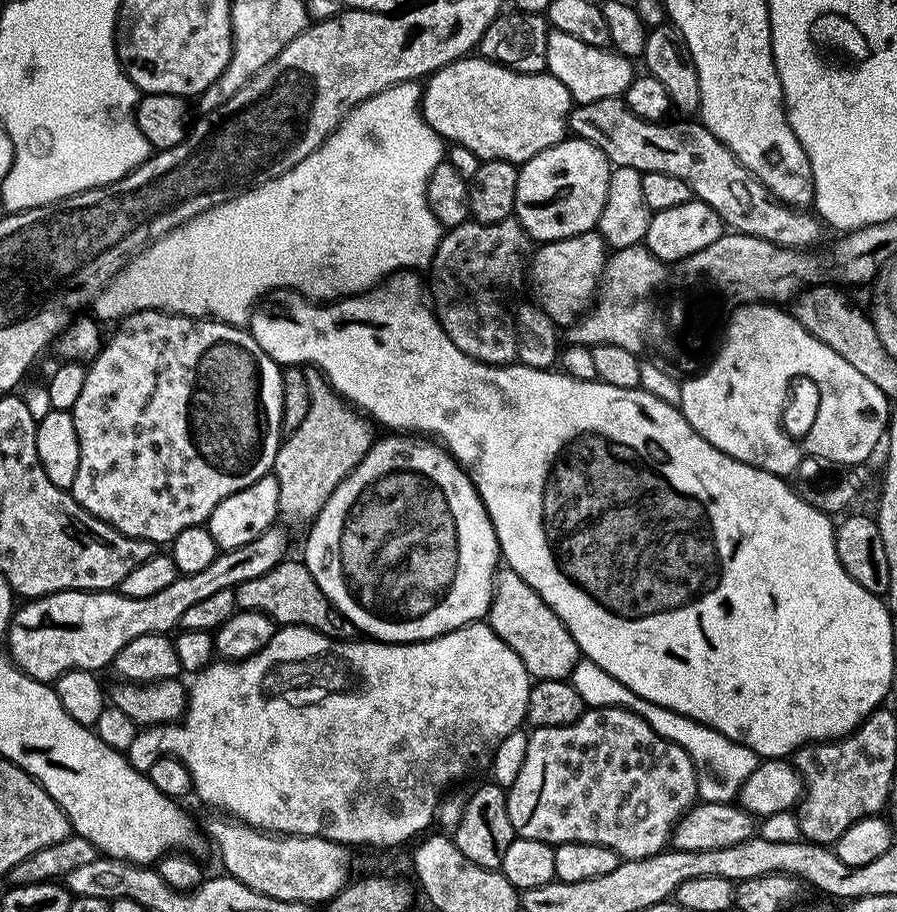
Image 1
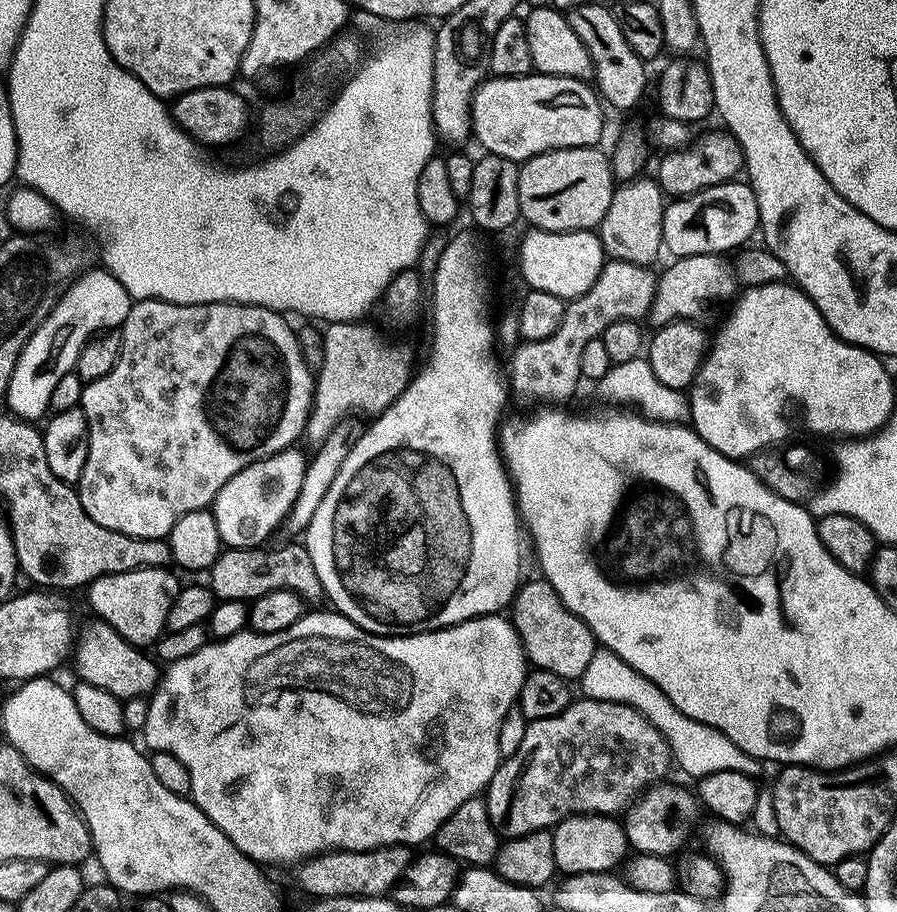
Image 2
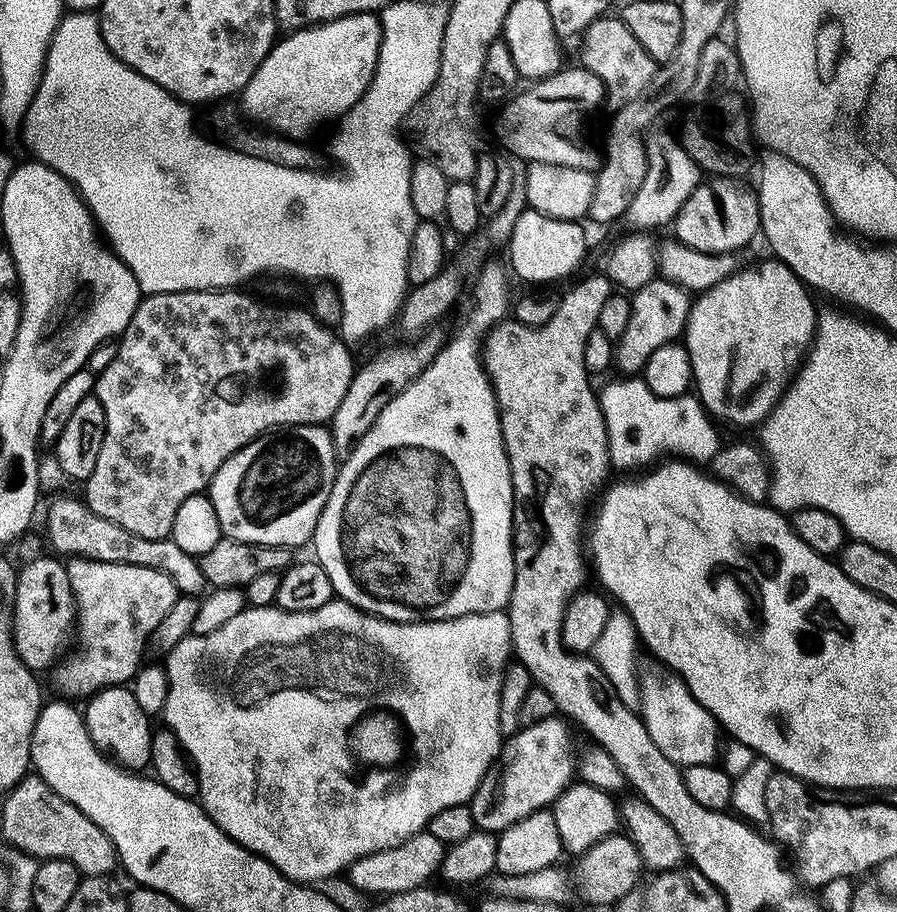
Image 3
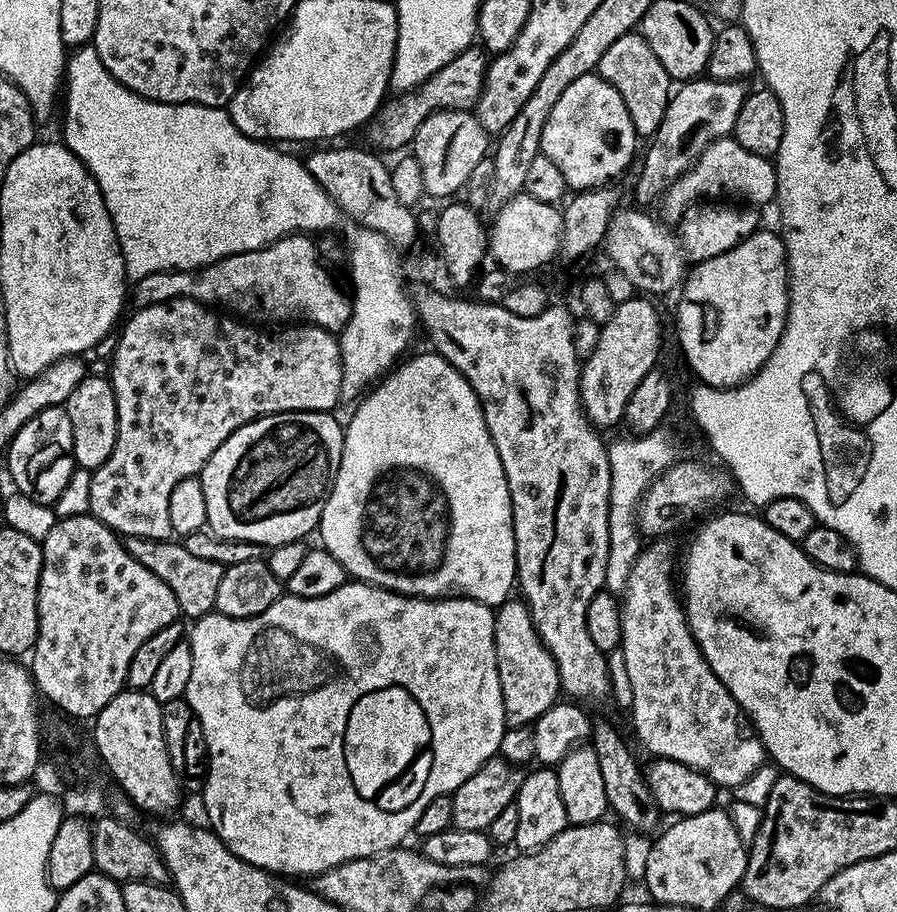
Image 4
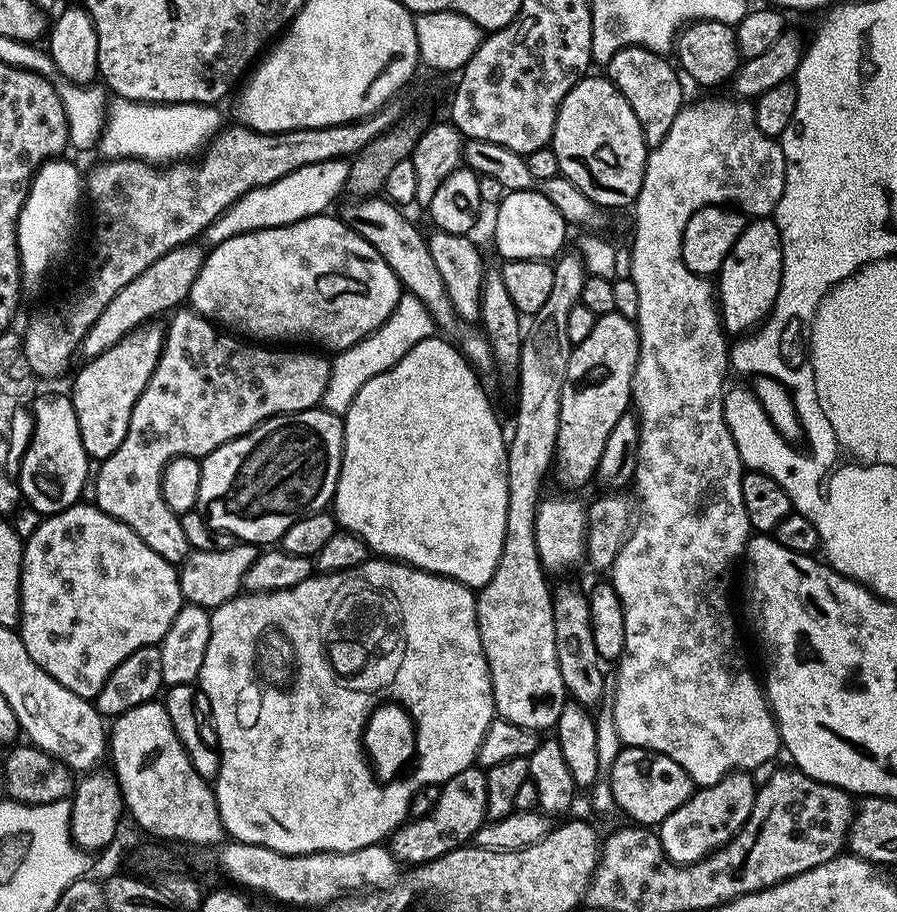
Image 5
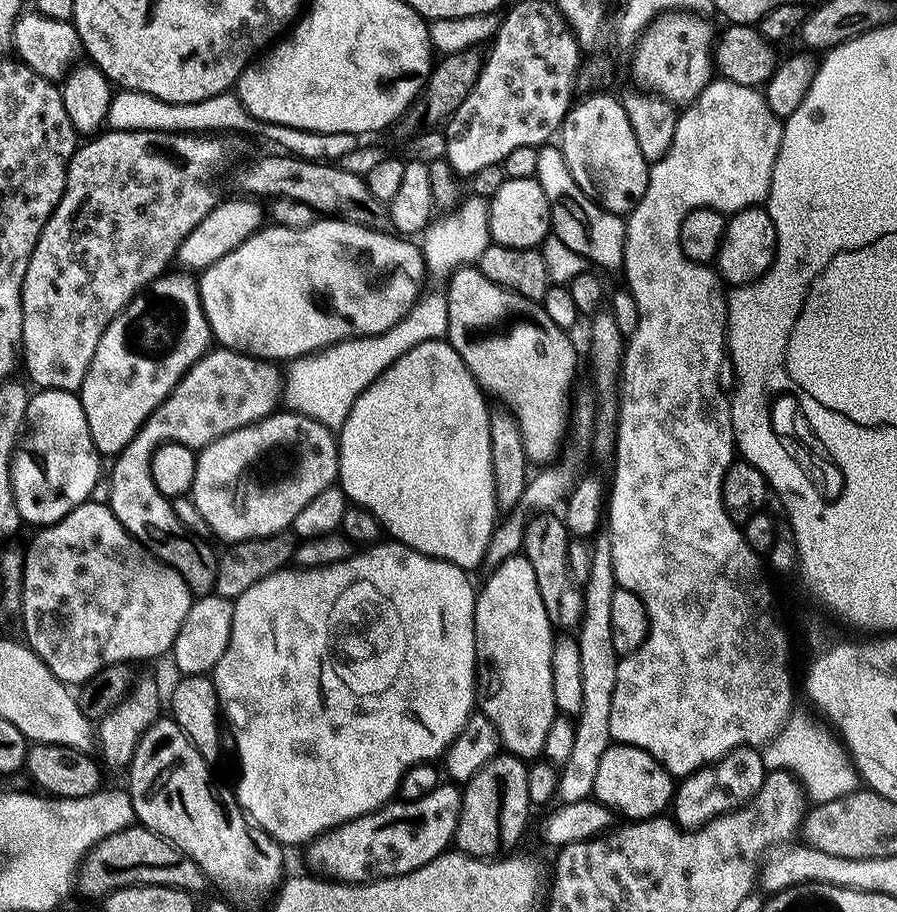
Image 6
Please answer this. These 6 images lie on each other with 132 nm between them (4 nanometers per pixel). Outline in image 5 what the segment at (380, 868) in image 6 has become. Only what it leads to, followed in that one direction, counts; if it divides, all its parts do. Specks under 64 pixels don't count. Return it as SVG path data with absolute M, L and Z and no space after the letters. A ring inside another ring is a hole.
M473 766L454 774L440 788L440 797L435 806L417 820L409 819L400 825L390 837L390 851L401 865L419 866L429 864L434 858L450 850L467 845L475 837L477 830L486 822L486 772Z

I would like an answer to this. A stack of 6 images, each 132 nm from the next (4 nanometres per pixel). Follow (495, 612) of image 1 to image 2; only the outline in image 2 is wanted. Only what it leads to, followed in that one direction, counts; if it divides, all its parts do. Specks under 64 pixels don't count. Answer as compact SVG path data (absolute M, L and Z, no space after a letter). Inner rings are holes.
M535 578L521 583L510 605L510 619L520 635L520 644L524 648L525 657L533 660L533 665L542 670L550 670L550 674L558 674L569 682L579 681L580 675L590 664L590 658L598 645L592 637L592 631L562 601L547 580Z

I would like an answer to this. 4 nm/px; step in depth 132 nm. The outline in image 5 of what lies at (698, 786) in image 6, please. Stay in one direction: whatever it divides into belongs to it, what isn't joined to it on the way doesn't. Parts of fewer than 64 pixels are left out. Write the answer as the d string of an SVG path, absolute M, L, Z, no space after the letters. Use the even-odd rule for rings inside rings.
M744 770L729 772L718 782L697 787L692 797L682 802L682 806L678 806L658 826L660 849L664 855L675 864L697 864L699 860L705 860L712 853L719 851L736 837L737 832L746 822L746 818L750 818L750 810L756 801L756 789L757 786L752 781L751 775Z

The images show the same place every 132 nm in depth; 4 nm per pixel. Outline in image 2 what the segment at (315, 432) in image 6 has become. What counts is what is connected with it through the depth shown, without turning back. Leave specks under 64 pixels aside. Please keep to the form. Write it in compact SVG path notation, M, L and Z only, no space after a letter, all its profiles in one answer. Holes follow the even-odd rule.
M295 447L284 448L272 456L263 456L238 474L234 474L234 478L230 478L230 482L226 482L222 490L218 490L216 499L210 505L210 511L218 526L221 545L230 548L255 548L263 545L267 541L264 539L287 520L288 511L298 498L298 490L302 490L302 478L306 467L305 457L300 457L296 451Z

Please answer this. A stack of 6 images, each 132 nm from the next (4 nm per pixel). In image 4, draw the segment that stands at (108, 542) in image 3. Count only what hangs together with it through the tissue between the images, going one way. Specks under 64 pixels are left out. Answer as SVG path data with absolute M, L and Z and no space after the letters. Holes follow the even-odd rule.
M129 536L124 540L128 553L138 558L138 562L142 562L142 566L146 566L150 574L162 578L162 582L170 586L176 599L176 607L183 615L185 612L186 615L192 616L191 618L205 616L216 607L218 582L222 582L225 565L218 562L206 562L203 558L190 554L190 550L186 550L183 543L172 543L163 540L147 540L137 536Z

